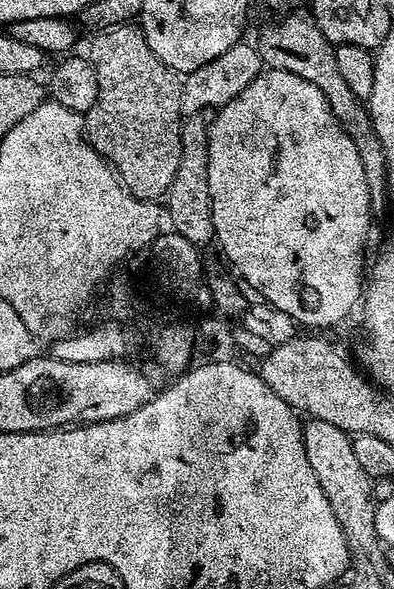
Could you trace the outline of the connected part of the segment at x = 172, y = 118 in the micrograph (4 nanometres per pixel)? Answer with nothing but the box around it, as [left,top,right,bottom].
[83,22,183,200]

